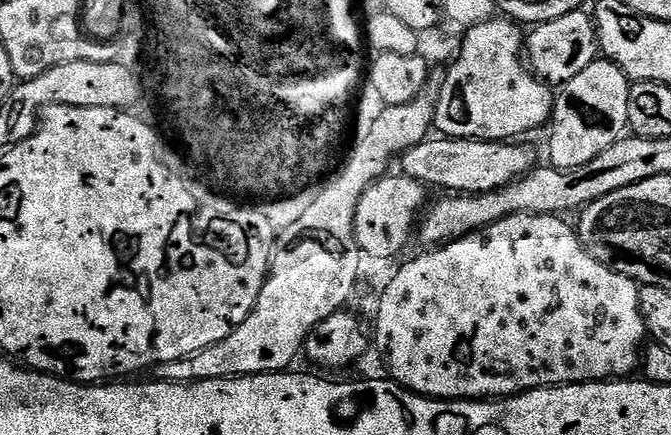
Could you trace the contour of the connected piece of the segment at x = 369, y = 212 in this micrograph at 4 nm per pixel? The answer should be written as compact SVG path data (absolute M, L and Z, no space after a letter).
M389 174L383 176L381 180L373 182L366 190L366 194L362 194L362 198L358 202L358 210L356 211L356 241L361 253L367 259L369 256L372 260L392 260L407 246L408 239L411 236L413 239L414 229L418 224L418 217L425 207L424 192L426 192L425 185L420 184L418 181L412 180L403 174L397 174L397 176Z

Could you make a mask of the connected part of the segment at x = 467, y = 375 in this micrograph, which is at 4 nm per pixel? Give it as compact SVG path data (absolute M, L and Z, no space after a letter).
M527 212L527 213L526 213L526 214L518 214L518 215L517 215L517 216L507 216L507 217L506 217L506 218L502 218L502 219L501 219L501 220L499 220L499 221L498 221L498 222L494 222L494 223L493 223L493 224L491 224L491 225L490 225L490 226L489 226L489 227L488 227L488 228L481 228L481 229L480 229L480 231L478 231L478 232L473 232L473 233L472 233L472 235L471 235L471 237L470 237L470 238L465 238L465 239L463 239L463 240L456 240L456 241L454 241L454 243L453 243L453 244L450 244L450 245L447 245L447 246L441 246L441 247L439 247L439 248L437 248L437 249L435 249L435 251L433 251L433 252L432 252L432 253L431 253L431 254L424 254L424 255L428 255L428 256L420 256L420 257L418 257L418 258L417 258L417 260L412 260L412 261L410 261L410 262L409 262L409 264L404 264L404 265L402 265L402 266L401 266L401 268L400 268L400 269L398 269L398 270L397 270L397 272L396 272L396 273L394 273L394 274L393 274L393 276L392 276L392 281L390 281L390 282L389 282L389 284L388 284L388 285L386 285L386 286L385 286L385 288L384 288L384 293L382 293L382 294L381 294L381 296L380 296L380 309L378 309L378 310L377 310L377 312L376 312L376 332L375 332L375 328L374 328L374 348L375 348L375 351L376 351L376 348L377 348L377 350L378 350L378 351L380 351L380 352L381 352L381 354L382 354L382 355L384 355L384 364L385 364L385 366L386 366L386 367L388 367L388 372L387 372L387 375L388 375L388 376L389 376L389 377L391 377L391 379L393 379L393 380L395 380L395 381L396 381L396 383L397 383L397 384L400 384L400 385L401 385L401 386L402 386L402 387L403 387L403 388L404 388L404 389L406 389L406 390L407 390L407 391L409 391L409 392L416 392L416 393L417 393L417 394L419 394L419 396L430 396L430 397L432 397L432 399L434 399L434 400L478 400L478 401L481 401L481 402L484 402L484 401L487 401L487 400L488 400L488 399L489 399L489 398L507 398L507 397L509 397L509 396L519 396L519 395L520 395L520 393L521 393L521 392L529 392L529 391L530 391L530 390L534 390L534 389L535 389L535 388L550 388L550 387L553 387L553 386L559 386L559 385L562 385L562 384L586 384L586 383L589 383L589 382L595 382L595 381L598 381L598 380L619 380L619 379L621 379L621 378L628 378L628 377L631 377L631 376L632 376L632 375L633 375L633 373L635 373L635 372L632 372L632 371L634 371L634 370L635 370L635 368L636 368L636 371L637 371L637 369L639 369L639 368L640 368L640 367L641 367L641 364L642 364L642 349L643 349L643 348L644 348L644 347L645 347L645 344L646 344L646 337L647 337L647 336L648 336L648 327L647 327L647 326L645 326L645 325L644 325L644 319L643 319L643 318L642 318L642 310L641 310L641 309L640 309L640 289L641 289L641 285L639 285L639 284L637 284L637 283L636 283L636 281L634 281L634 280L631 280L631 279L630 279L630 278L626 278L626 277L625 277L625 276L623 276L623 275L622 275L622 274L618 274L618 273L617 273L617 272L616 272L616 271L614 271L614 270L613 270L613 269L612 269L612 268L608 268L608 267L607 267L607 266L606 266L606 265L604 265L604 264L603 264L603 263L602 263L602 262L598 262L598 261L597 261L597 260L596 260L596 259L595 259L595 258L594 258L594 257L593 257L593 256L592 256L592 255L591 255L591 254L590 254L590 253L588 253L588 251L587 251L587 250L585 250L585 249L584 249L584 247L583 247L583 246L582 246L582 242L581 242L581 241L580 241L580 237L579 237L579 235L578 235L578 232L577 232L577 229L576 229L576 228L575 228L575 227L573 227L573 225L572 225L572 228L571 228L571 226L570 226L570 225L568 225L568 224L567 224L567 222L566 222L566 221L564 221L564 220L567 220L567 219L564 219L564 218L561 218L561 217L560 217L560 216L559 216L559 215L556 215L556 214L553 214L553 215L550 215L550 216L532 216L532 215L530 215L530 213L528 213L528 212Z

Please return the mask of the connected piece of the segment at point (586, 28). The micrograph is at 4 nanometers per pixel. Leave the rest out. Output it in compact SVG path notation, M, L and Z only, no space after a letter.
M577 10L570 14L562 14L562 18L554 18L545 24L537 24L526 36L526 63L537 80L544 81L549 86L563 86L577 78L601 55L600 39L596 33L596 21L587 11Z

